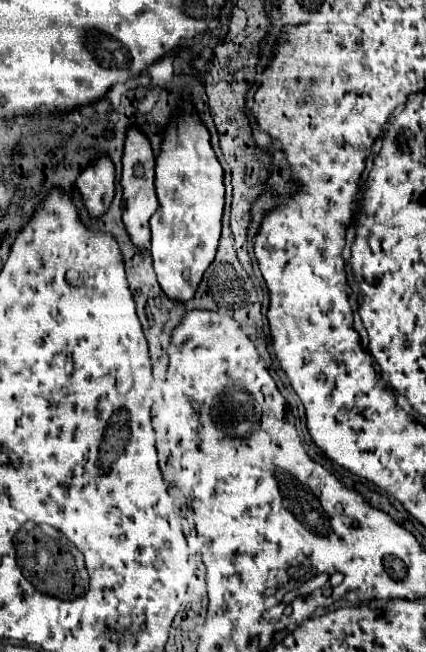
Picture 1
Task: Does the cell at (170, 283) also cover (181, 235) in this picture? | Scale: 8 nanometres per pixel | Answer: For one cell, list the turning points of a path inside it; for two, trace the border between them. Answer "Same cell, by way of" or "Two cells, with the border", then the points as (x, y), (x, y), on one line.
Same cell, by way of (170, 259)

